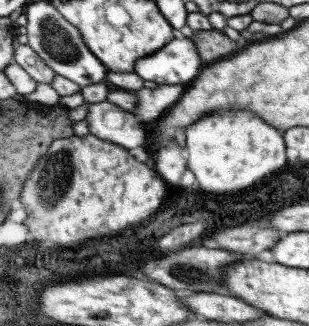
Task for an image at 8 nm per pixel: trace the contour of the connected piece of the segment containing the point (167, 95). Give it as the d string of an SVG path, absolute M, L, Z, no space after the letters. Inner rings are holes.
M183 83L159 85L156 89L142 87L137 91L137 107L132 114L141 123L151 125L179 100L187 86Z

